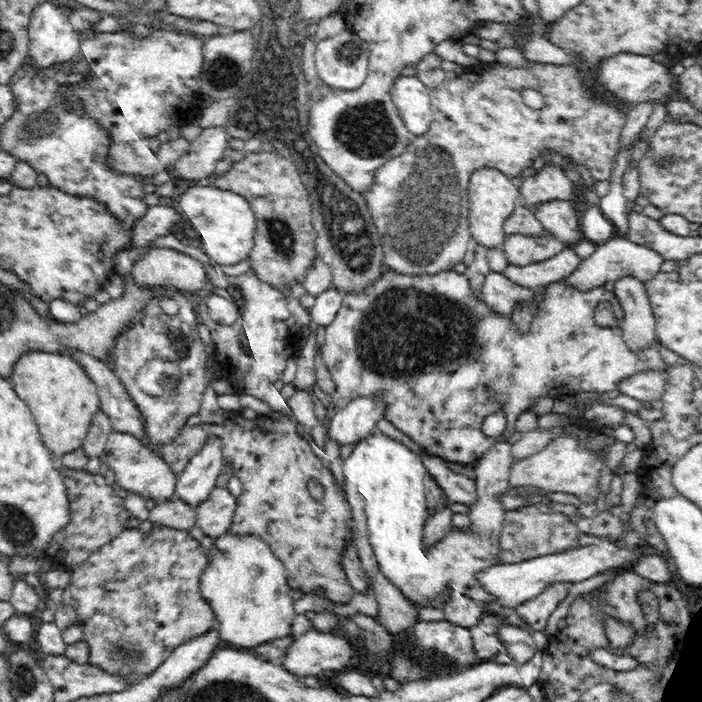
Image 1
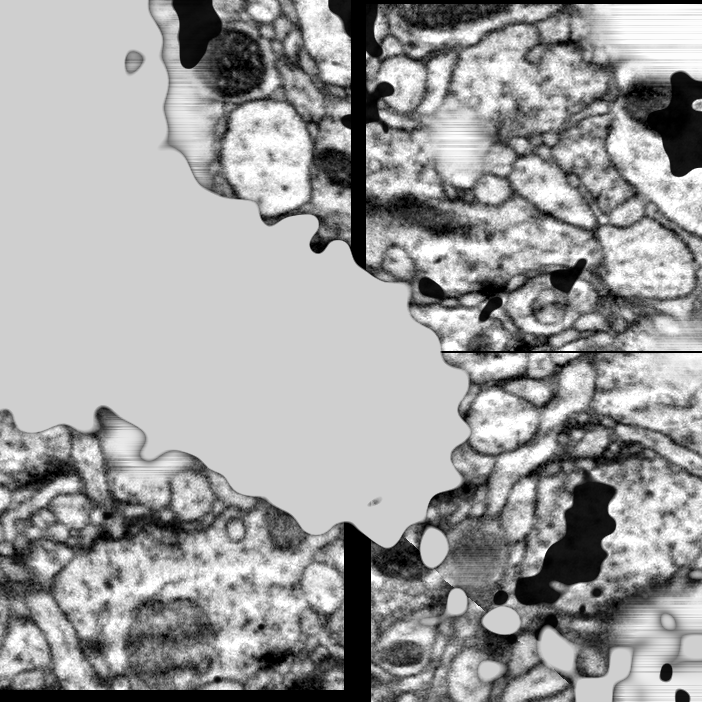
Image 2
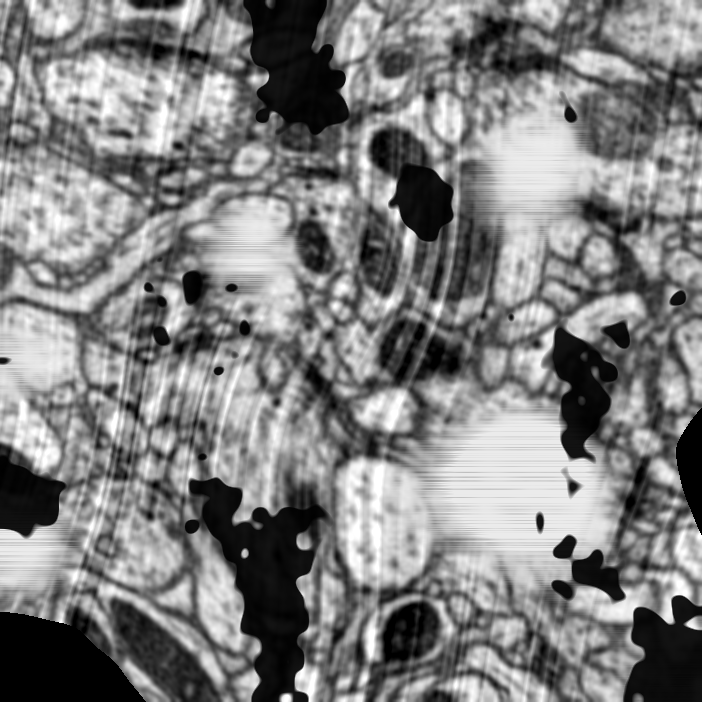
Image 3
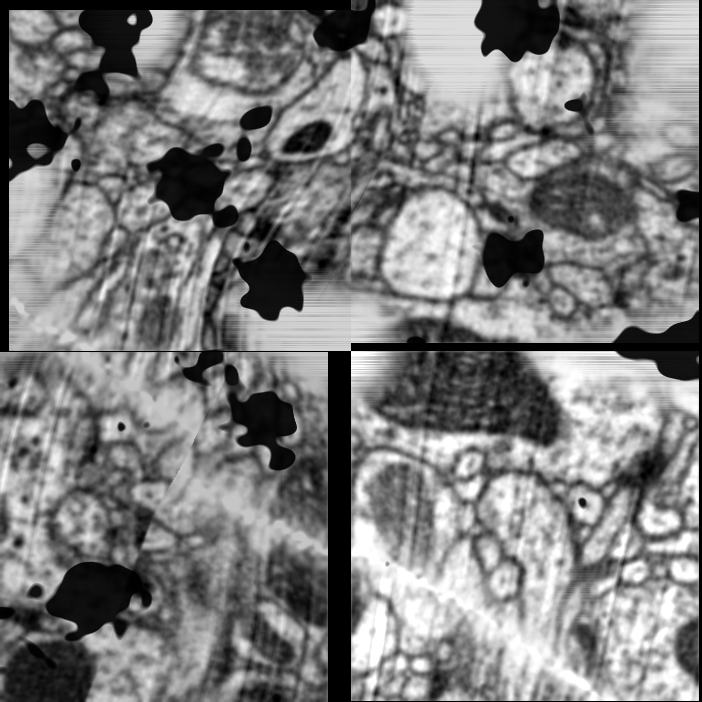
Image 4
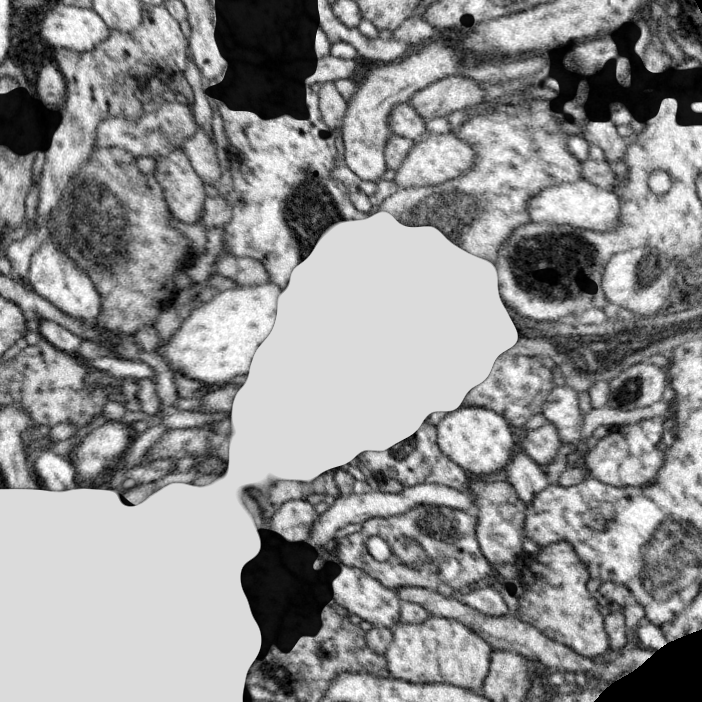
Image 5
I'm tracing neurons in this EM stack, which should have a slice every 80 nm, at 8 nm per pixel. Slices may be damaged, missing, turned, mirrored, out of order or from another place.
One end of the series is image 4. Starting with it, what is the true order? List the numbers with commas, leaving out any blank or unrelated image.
4, 5, 1, 3, 2

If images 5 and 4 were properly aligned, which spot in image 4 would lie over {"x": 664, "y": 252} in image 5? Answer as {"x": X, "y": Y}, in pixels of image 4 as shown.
{"x": 288, "y": 673}

